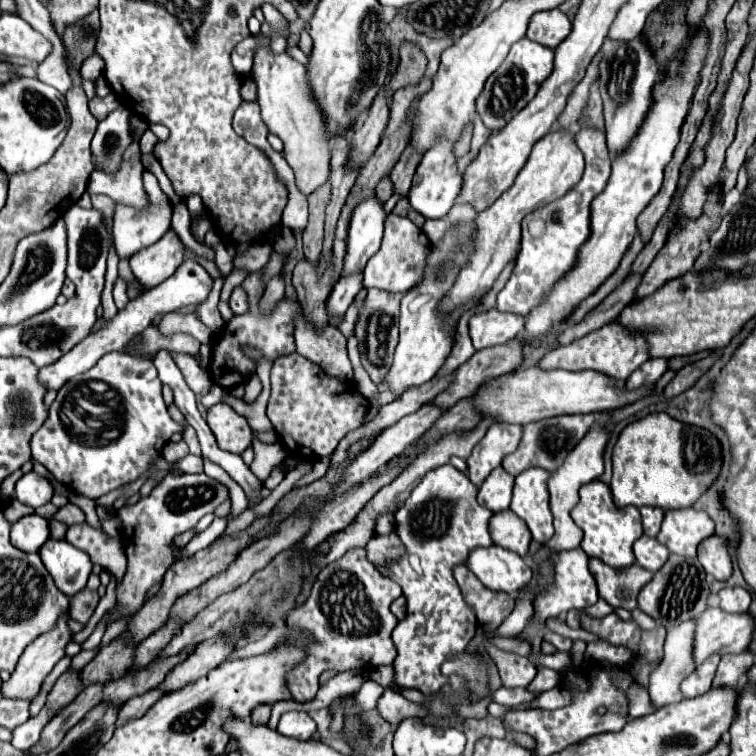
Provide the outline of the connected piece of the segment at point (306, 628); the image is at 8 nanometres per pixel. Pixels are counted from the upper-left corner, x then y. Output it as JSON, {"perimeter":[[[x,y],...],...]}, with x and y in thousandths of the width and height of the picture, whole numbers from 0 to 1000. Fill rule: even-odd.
{"perimeter":[[[464,725],[459,733],[438,746],[433,746],[422,759],[414,772],[414,780],[409,791],[390,804],[382,812],[380,828],[388,833],[374,852],[380,854],[401,854],[403,857],[403,870],[396,873],[382,889],[380,889],[380,910],[393,929],[409,929],[417,923],[422,913],[422,897],[430,886],[443,886],[443,889],[459,889],[459,886],[496,886],[507,878],[520,878],[525,860],[517,847],[517,836],[525,828],[525,817],[517,812],[515,799],[530,788],[530,778],[520,772],[517,767],[509,767],[493,746],[485,741],[485,728],[483,725]]]}

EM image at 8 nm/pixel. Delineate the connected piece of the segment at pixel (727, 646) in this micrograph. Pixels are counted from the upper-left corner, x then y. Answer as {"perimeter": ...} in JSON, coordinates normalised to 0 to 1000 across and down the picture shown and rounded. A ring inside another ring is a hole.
{"perimeter":[[[935,804],[922,817],[919,844],[917,844],[917,870],[919,881],[930,878],[940,865],[980,865],[996,836],[999,825],[985,815],[967,815],[954,810],[954,804]]]}

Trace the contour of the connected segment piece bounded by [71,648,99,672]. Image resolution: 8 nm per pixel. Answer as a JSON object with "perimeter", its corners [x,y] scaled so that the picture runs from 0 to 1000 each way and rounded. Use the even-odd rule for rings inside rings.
{"perimeter":[[[126,857],[126,860],[107,860],[102,868],[97,868],[97,873],[94,873],[94,886],[99,884],[102,889],[107,889],[110,886],[110,881],[126,868],[126,862],[128,862],[131,857]]]}

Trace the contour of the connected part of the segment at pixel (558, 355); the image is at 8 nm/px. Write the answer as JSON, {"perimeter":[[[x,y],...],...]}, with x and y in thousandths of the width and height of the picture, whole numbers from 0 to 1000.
{"perimeter":[[[803,429],[787,439],[779,439],[771,447],[758,450],[750,458],[742,458],[742,460],[726,466],[726,471],[718,471],[718,476],[710,484],[721,492],[739,489],[739,487],[755,489],[755,492],[790,489],[790,492],[803,495],[806,500],[829,503],[835,497],[835,492],[843,489],[856,476],[858,476],[858,471],[853,471],[853,460],[848,460],[848,450],[837,450],[837,444],[827,444],[827,439],[821,439],[821,434],[816,434],[816,429]]]}

